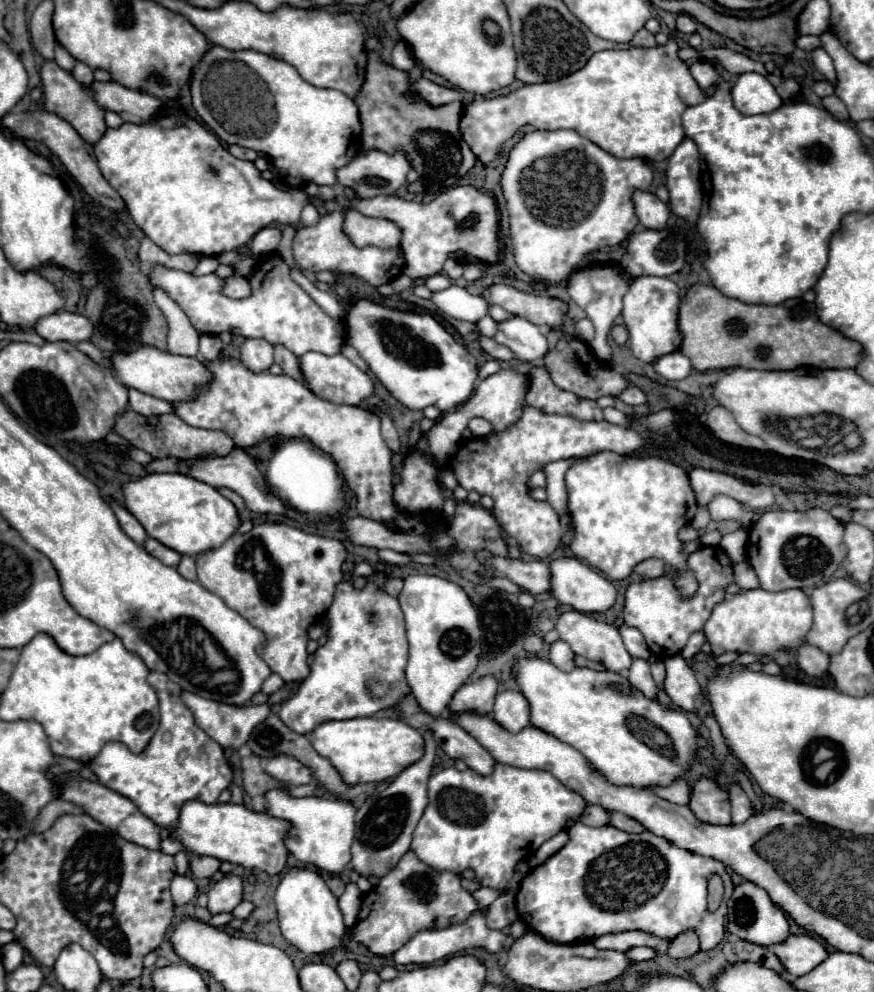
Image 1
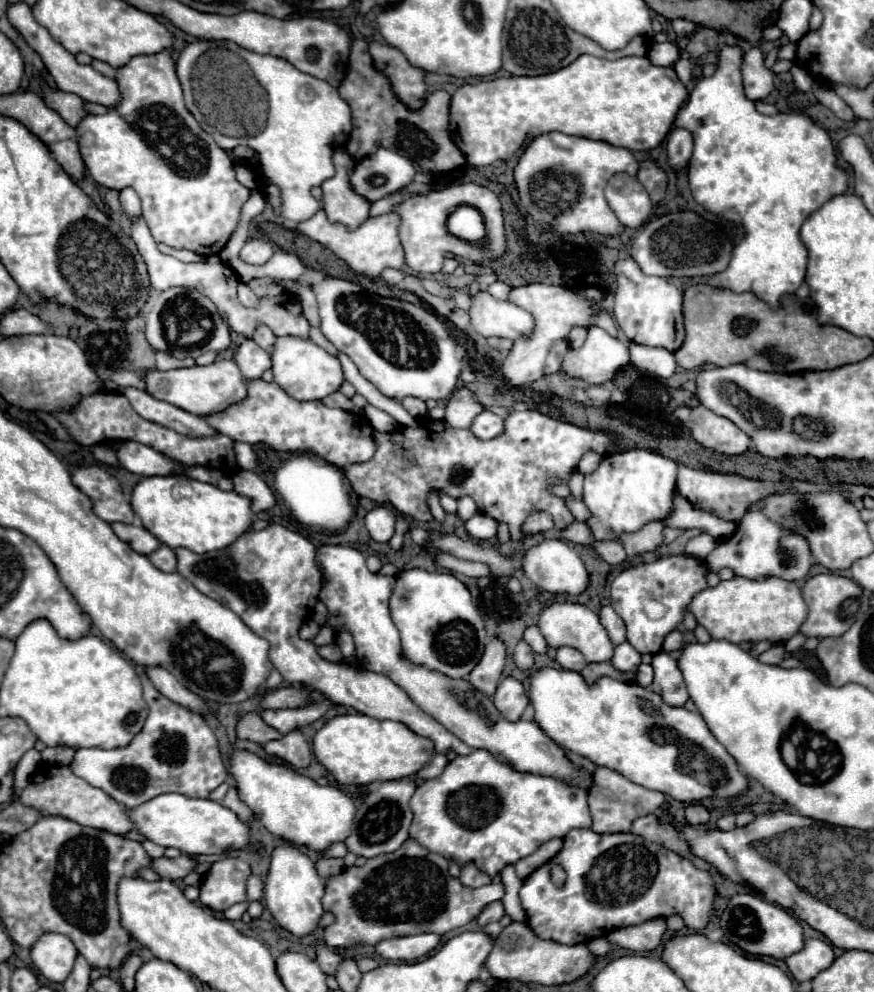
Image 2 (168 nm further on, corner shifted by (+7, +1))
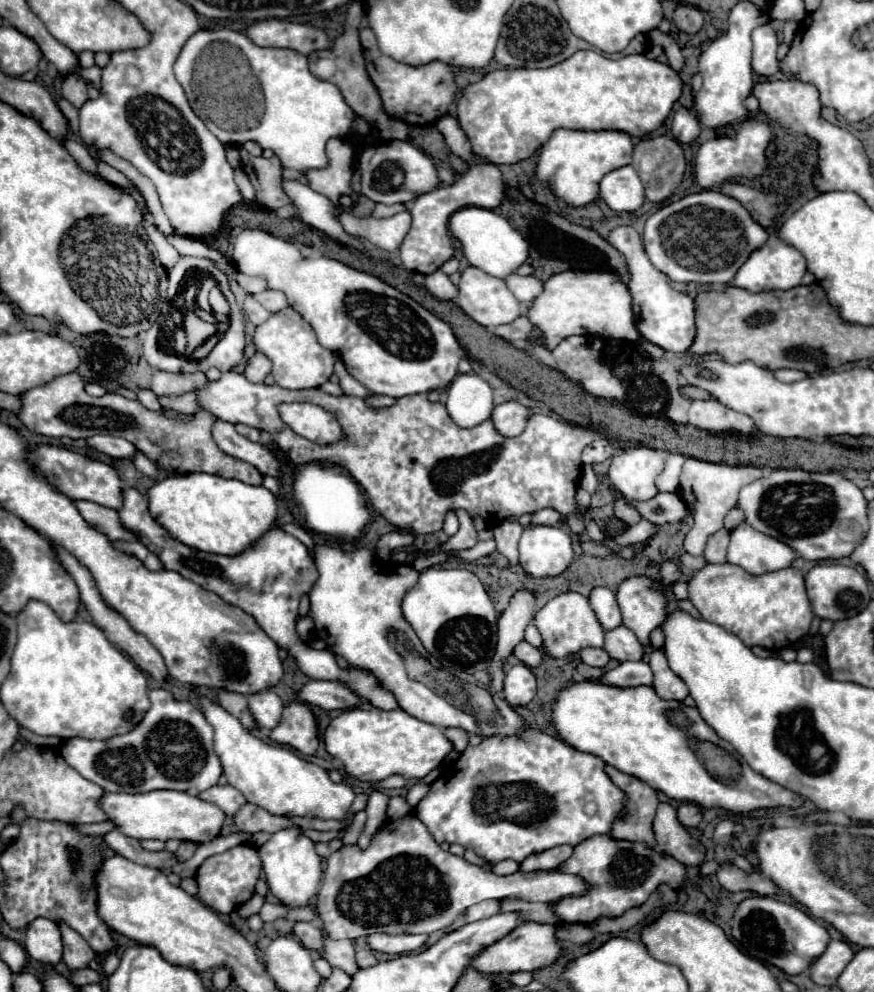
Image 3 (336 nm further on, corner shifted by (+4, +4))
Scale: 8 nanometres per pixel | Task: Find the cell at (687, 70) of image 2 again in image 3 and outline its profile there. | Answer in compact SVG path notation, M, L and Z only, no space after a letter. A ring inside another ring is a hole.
M651 30L651 32L649 32L649 38L651 38L653 44L659 44L659 46L665 48L665 54L667 54L667 58L669 58L669 66L671 66L673 70L677 70L677 72L683 70L685 58L683 58L683 54L681 54L677 42L675 42L669 34L663 34L663 32L659 32L659 30Z

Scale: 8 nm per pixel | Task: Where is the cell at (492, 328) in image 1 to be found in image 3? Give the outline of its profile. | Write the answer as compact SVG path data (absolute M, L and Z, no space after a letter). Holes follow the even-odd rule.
M437 270L433 274L427 276L427 282L425 282L427 290L439 298L439 300L445 300L445 302L451 302L457 298L457 286L449 280L447 274L443 274L443 270Z

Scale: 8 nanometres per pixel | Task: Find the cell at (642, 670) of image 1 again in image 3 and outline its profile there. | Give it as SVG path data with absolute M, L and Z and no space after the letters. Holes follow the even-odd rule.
M625 626L605 632L605 652L619 662L643 658L643 648L641 648L639 640Z

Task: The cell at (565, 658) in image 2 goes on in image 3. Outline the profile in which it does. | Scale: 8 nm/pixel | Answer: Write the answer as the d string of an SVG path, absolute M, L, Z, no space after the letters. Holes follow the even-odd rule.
M583 648L577 652L577 658L589 666L605 666L609 662L609 654L601 648Z

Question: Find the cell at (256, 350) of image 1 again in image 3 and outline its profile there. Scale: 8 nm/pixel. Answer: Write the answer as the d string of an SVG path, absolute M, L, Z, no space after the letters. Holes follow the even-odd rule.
M255 352L247 360L245 370L243 370L243 374L245 374L245 378L249 382L263 382L269 372L271 372L271 360L265 354L261 354L261 352Z

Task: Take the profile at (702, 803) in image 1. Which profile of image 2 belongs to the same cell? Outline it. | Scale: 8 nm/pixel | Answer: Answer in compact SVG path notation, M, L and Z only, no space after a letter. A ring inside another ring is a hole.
M694 803L694 805L686 807L686 821L688 821L688 825L692 825L692 827L704 825L708 819L710 819L710 813L700 803Z

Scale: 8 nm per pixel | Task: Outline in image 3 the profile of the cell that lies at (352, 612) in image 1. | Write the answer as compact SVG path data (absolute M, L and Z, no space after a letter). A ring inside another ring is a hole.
M265 690L265 692L249 696L249 708L259 728L275 728L283 718L285 704L275 692Z

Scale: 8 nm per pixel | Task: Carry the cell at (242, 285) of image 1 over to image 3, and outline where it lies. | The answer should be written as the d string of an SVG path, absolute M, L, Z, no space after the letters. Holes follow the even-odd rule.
M265 290L261 294L253 294L253 298L263 306L267 308L269 312L279 312L283 308L287 308L287 300L285 300L285 294L279 292L279 290Z

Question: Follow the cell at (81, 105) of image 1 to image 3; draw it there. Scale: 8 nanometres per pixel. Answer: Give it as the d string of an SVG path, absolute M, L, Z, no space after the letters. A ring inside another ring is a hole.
M65 76L63 98L67 98L75 108L81 108L89 100L87 98L87 84L79 76Z

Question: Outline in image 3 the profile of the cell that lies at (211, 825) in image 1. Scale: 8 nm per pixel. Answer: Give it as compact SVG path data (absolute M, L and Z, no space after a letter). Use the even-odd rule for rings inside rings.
M153 790L147 794L105 794L101 798L101 808L107 812L109 820L115 822L117 830L125 832L125 836L137 840L189 840L195 844L211 842L219 836L223 828L223 810L211 802L201 800L189 792L177 790Z

